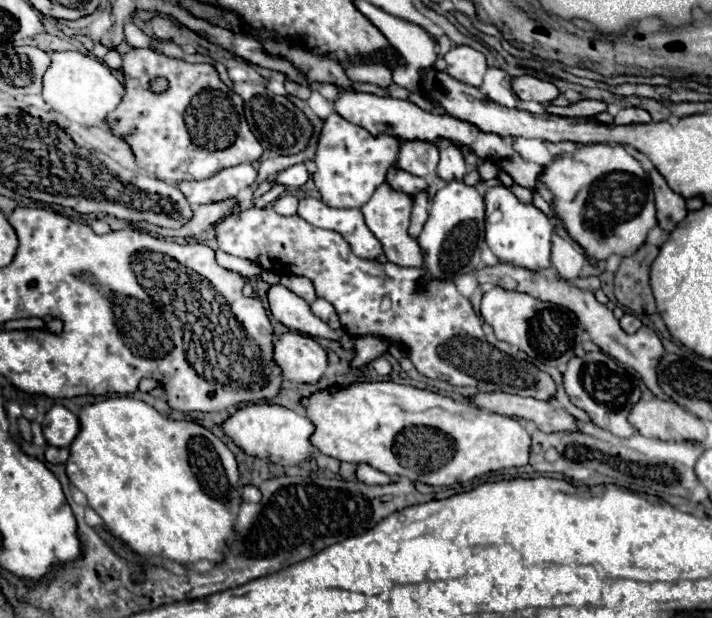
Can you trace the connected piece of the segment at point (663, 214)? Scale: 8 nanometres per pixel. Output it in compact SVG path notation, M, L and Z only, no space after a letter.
M652 169L648 171L650 175L650 181L652 181L652 189L654 189L654 195L656 195L656 219L658 219L658 225L660 229L664 231L672 231L672 227L676 227L676 223L680 223L684 219L684 215L688 213L686 211L686 205L684 205L684 197L674 193L664 177Z

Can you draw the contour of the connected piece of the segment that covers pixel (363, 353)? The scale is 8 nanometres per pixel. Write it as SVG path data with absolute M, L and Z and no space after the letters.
M356 337L356 357L352 361L352 367L364 367L368 365L372 359L380 357L386 349L388 349L388 341L380 339L380 337Z

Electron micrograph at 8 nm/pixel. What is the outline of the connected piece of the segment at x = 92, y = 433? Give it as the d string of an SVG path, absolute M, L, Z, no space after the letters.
M108 397L104 401L96 401L90 407L82 409L78 419L80 419L80 435L76 435L76 439L70 445L70 459L66 461L66 473L68 473L70 483L86 495L88 505L102 517L104 529L108 533L112 533L118 541L122 541L128 549L136 551L138 555L154 555L164 561L182 563L182 565L196 563L202 559L208 559L210 563L224 561L224 547L226 547L228 535L234 533L234 523L238 519L238 511L240 511L240 503L242 503L242 487L238 485L240 473L238 473L236 457L210 429L206 429L198 423L192 423L192 421L174 421L174 419L162 417L154 407L150 407L144 401L134 399L134 397Z

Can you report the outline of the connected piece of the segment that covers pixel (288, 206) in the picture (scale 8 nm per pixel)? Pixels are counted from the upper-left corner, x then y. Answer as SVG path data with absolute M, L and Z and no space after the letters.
M290 193L278 197L276 203L274 203L274 211L276 211L278 215L292 217L292 215L296 215L296 211L298 211L298 199L296 199L294 195L290 195Z

